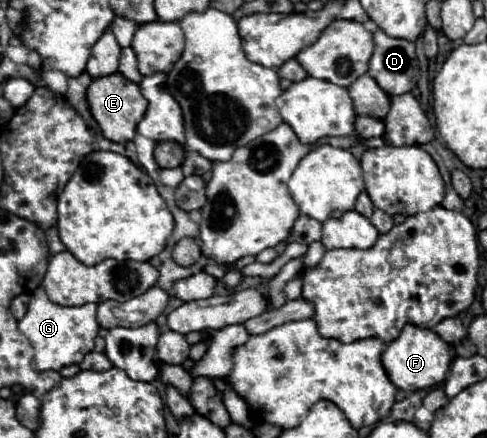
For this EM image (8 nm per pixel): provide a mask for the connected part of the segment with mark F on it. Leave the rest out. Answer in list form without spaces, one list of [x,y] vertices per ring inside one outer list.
[[[406,324],[400,336],[386,346],[382,354],[382,364],[396,388],[414,392],[414,390],[438,386],[446,380],[446,374],[452,364],[452,352],[450,352],[450,346],[436,332],[418,328],[414,324]]]

